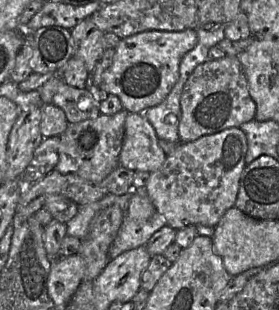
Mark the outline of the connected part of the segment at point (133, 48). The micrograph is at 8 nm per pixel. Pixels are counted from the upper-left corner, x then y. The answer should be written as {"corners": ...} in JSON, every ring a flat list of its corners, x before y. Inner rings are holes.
{"corners":[[196,29,148,30,122,38,115,48,112,65,103,73,105,90,117,96,128,113,144,113,167,97,179,78,182,58,197,42]]}

